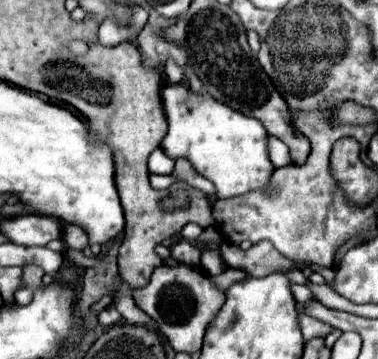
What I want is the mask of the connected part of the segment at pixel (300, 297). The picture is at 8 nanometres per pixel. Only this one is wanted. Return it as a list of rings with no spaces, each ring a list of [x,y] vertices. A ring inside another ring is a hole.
[[[290,284],[290,290],[292,290],[292,296],[298,304],[304,304],[308,300],[312,300],[312,292],[306,288],[306,286],[300,286],[300,284]]]

